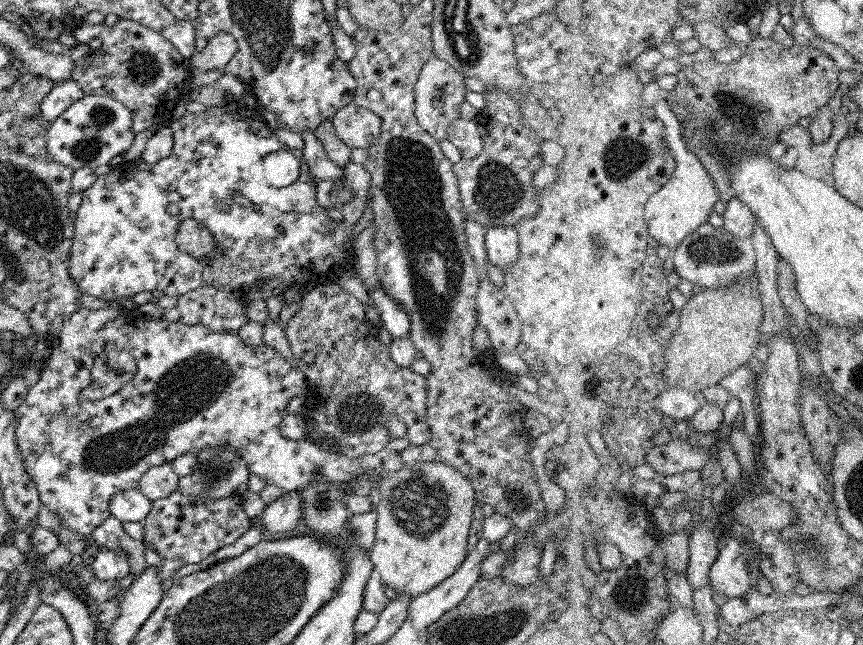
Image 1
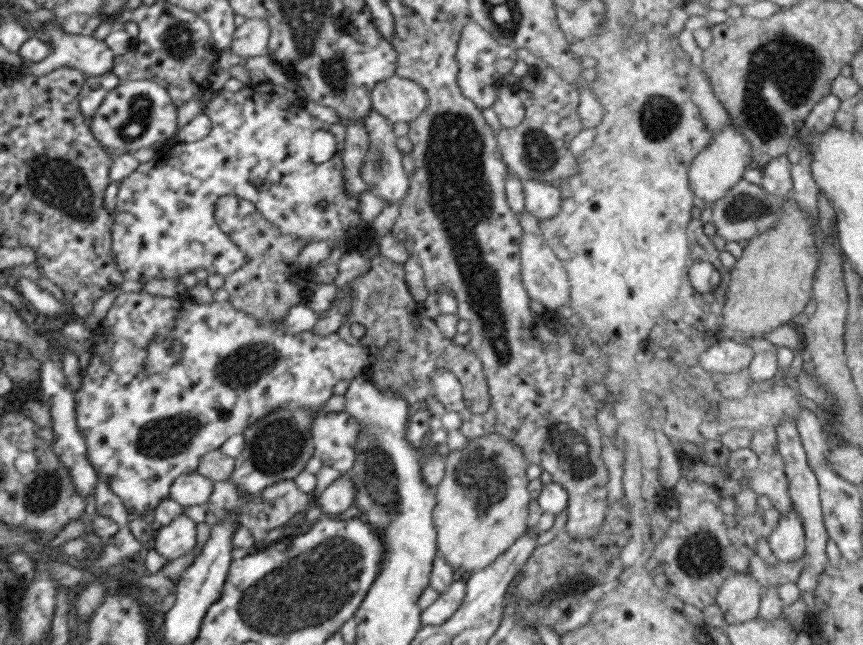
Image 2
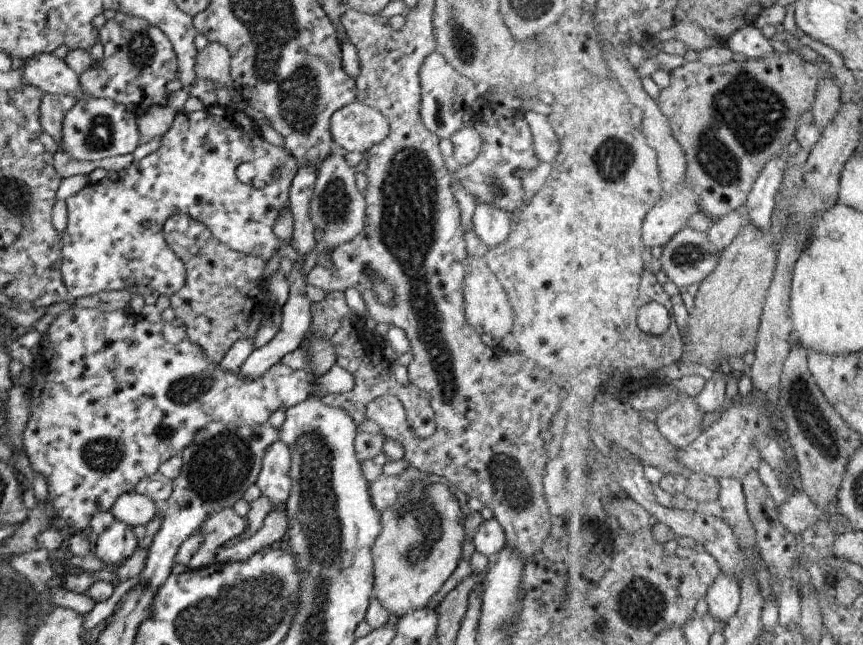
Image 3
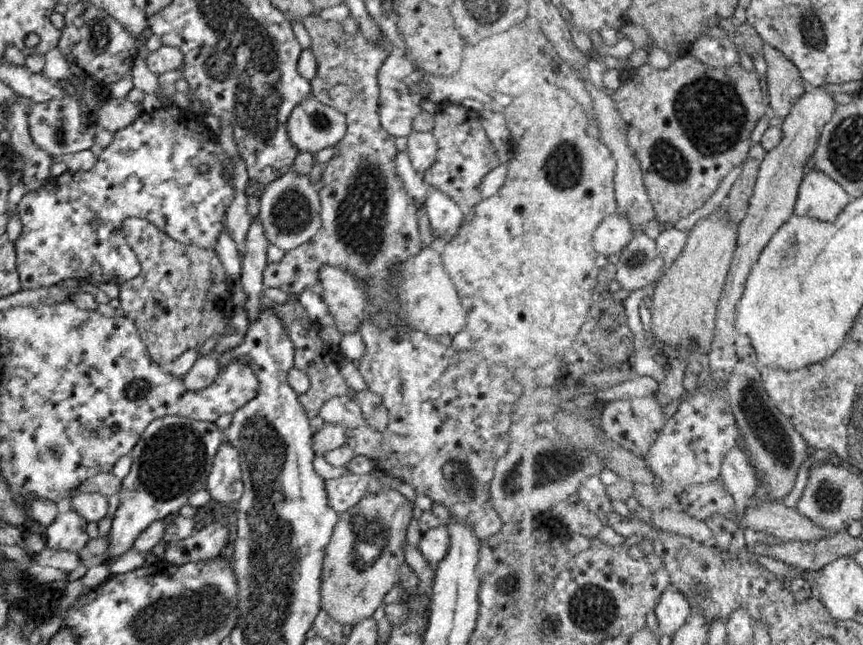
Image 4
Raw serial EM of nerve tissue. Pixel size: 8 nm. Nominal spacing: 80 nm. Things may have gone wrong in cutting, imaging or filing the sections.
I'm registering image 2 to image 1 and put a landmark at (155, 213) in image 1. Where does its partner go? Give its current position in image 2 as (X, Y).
(201, 195)

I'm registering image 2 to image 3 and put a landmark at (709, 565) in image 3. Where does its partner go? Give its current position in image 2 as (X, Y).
(771, 519)

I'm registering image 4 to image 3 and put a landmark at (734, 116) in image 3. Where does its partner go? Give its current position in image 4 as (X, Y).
(692, 121)

